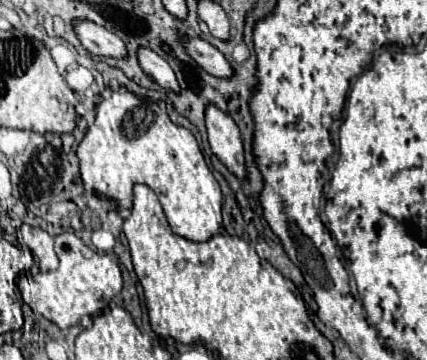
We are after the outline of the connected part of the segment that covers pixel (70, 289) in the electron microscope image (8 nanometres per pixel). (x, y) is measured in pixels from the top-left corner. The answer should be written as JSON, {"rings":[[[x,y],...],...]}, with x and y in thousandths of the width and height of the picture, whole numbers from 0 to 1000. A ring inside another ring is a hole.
{"rings":[[[169,642],[131,653],[126,692],[141,719],[136,747],[112,758],[89,758],[89,764],[47,764],[42,803],[56,842],[80,869],[103,875],[141,914],[159,914],[187,903],[187,886],[197,875],[220,881],[253,853],[262,825],[286,803],[286,758],[276,725],[262,708],[215,697]]]}

